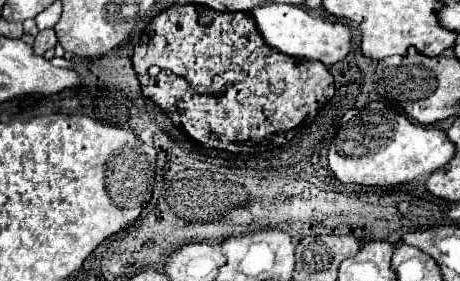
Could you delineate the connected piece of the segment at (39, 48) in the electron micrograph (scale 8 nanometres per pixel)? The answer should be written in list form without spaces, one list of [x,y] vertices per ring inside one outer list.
[[[44,29],[36,35],[36,41],[34,41],[34,53],[36,55],[44,55],[48,49],[54,49],[56,45],[56,33],[54,29]]]

